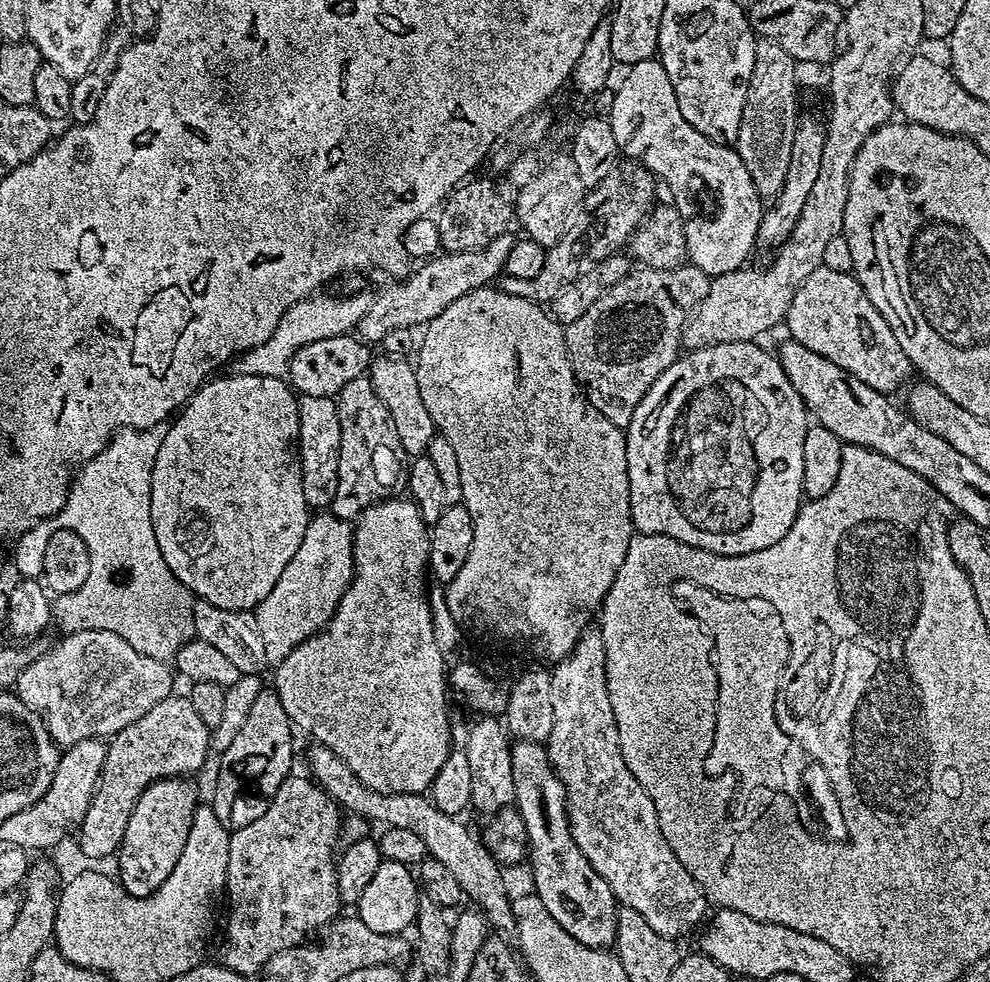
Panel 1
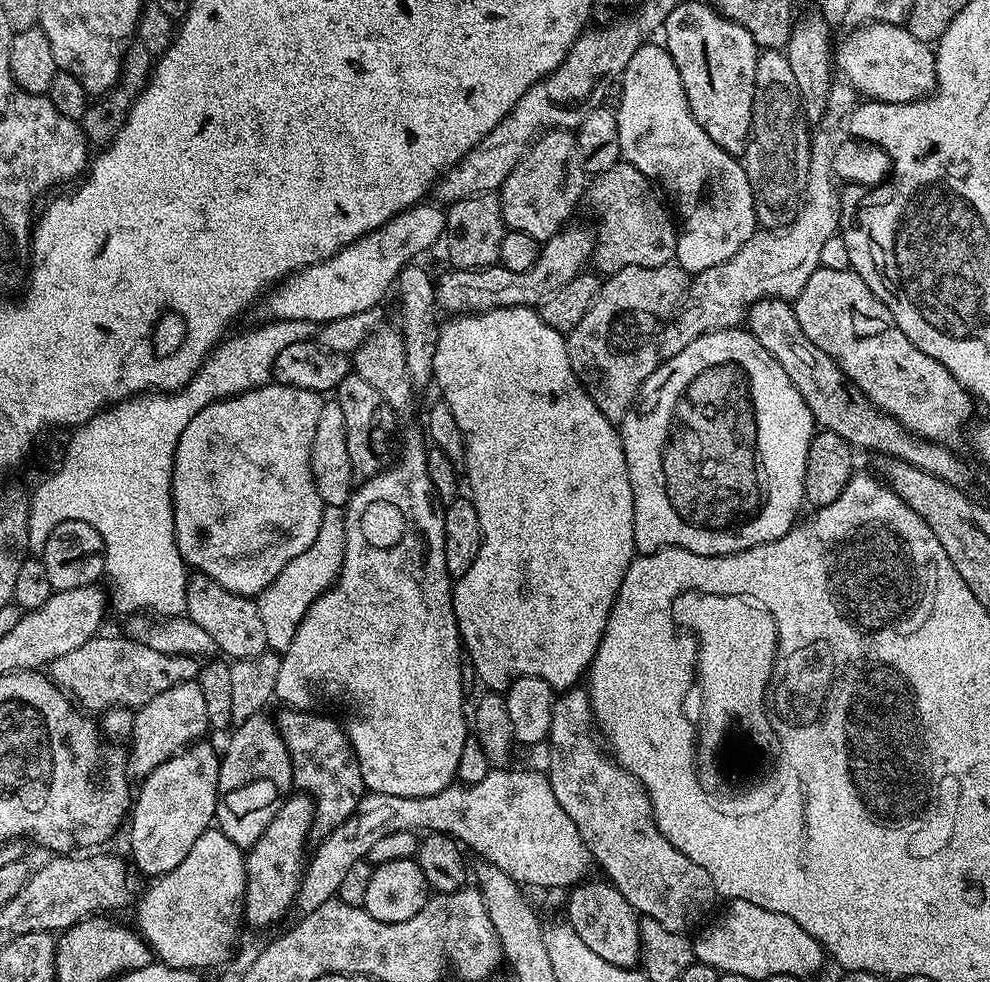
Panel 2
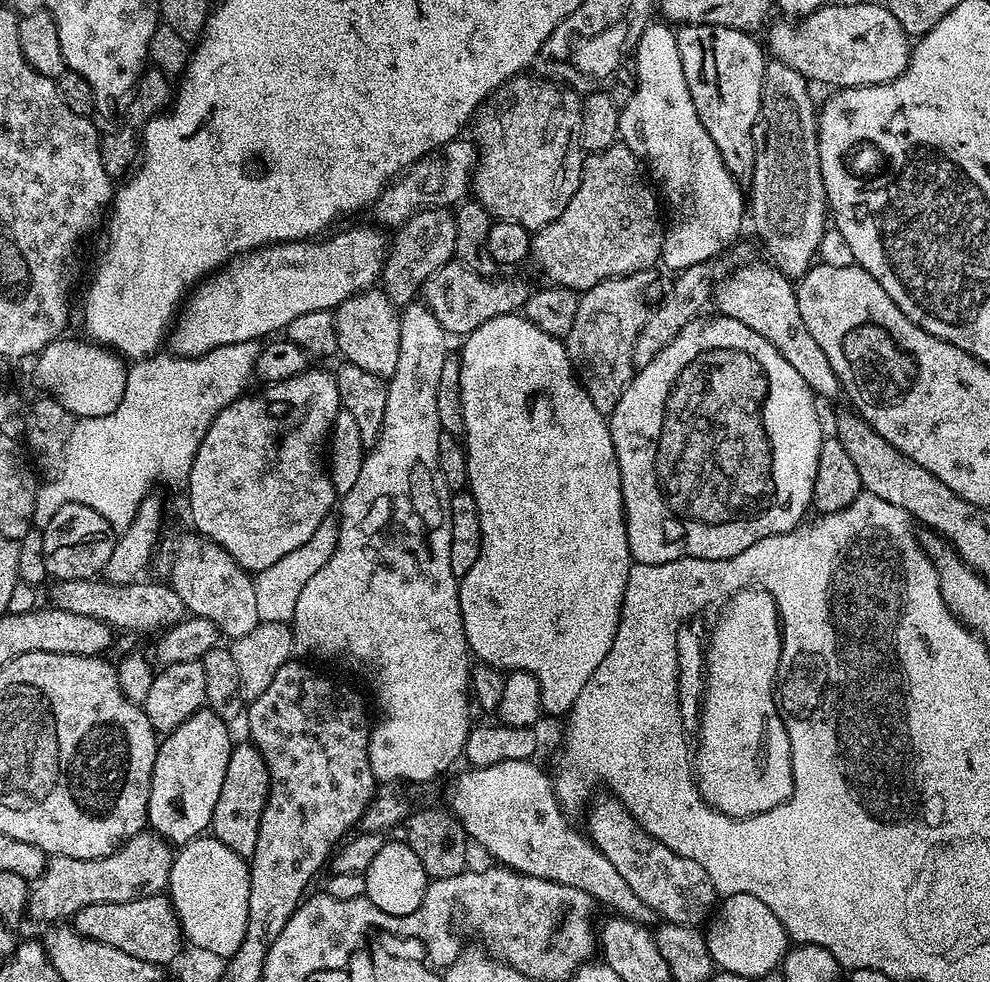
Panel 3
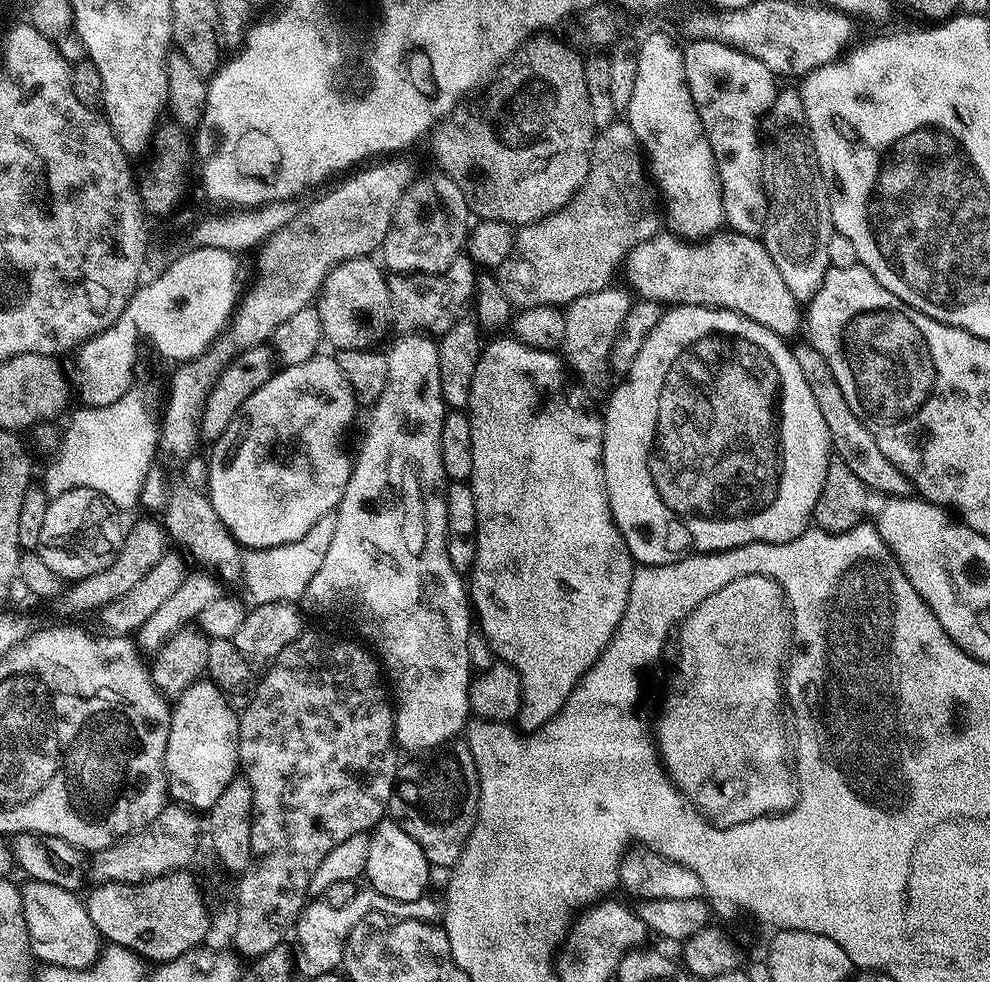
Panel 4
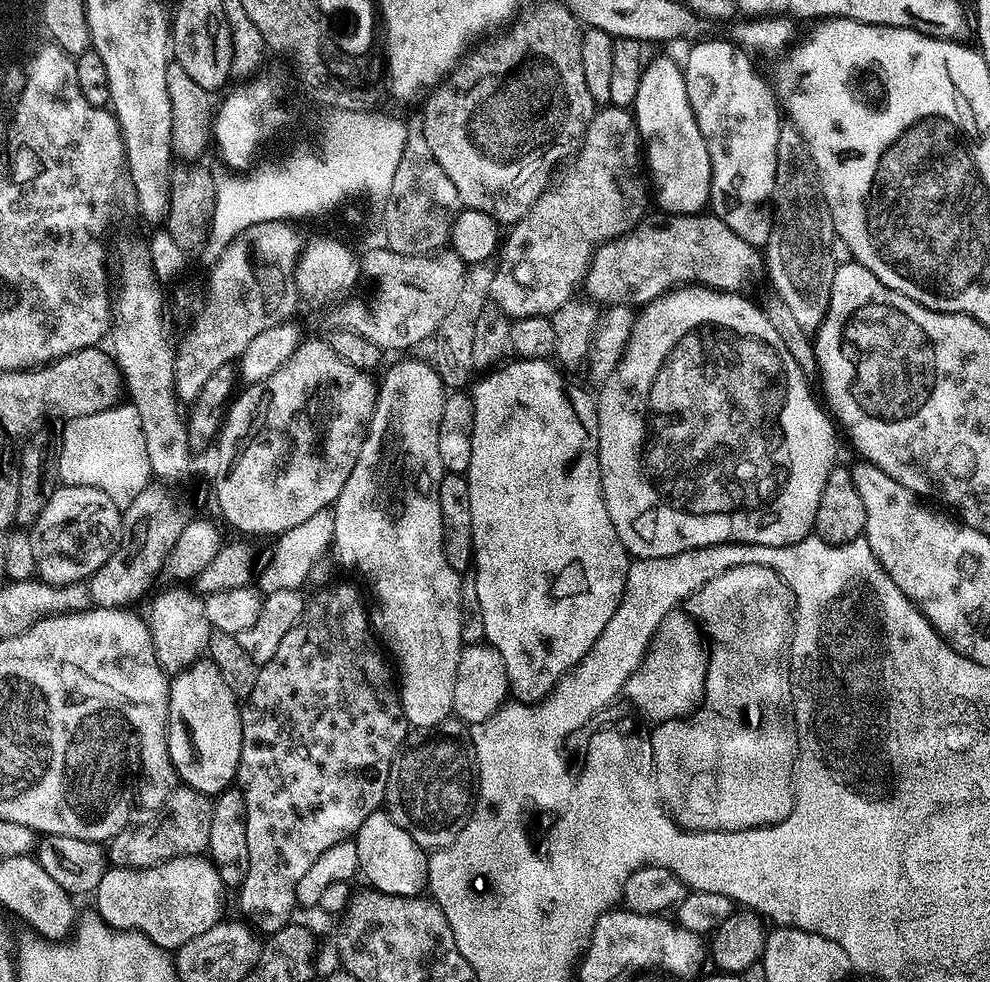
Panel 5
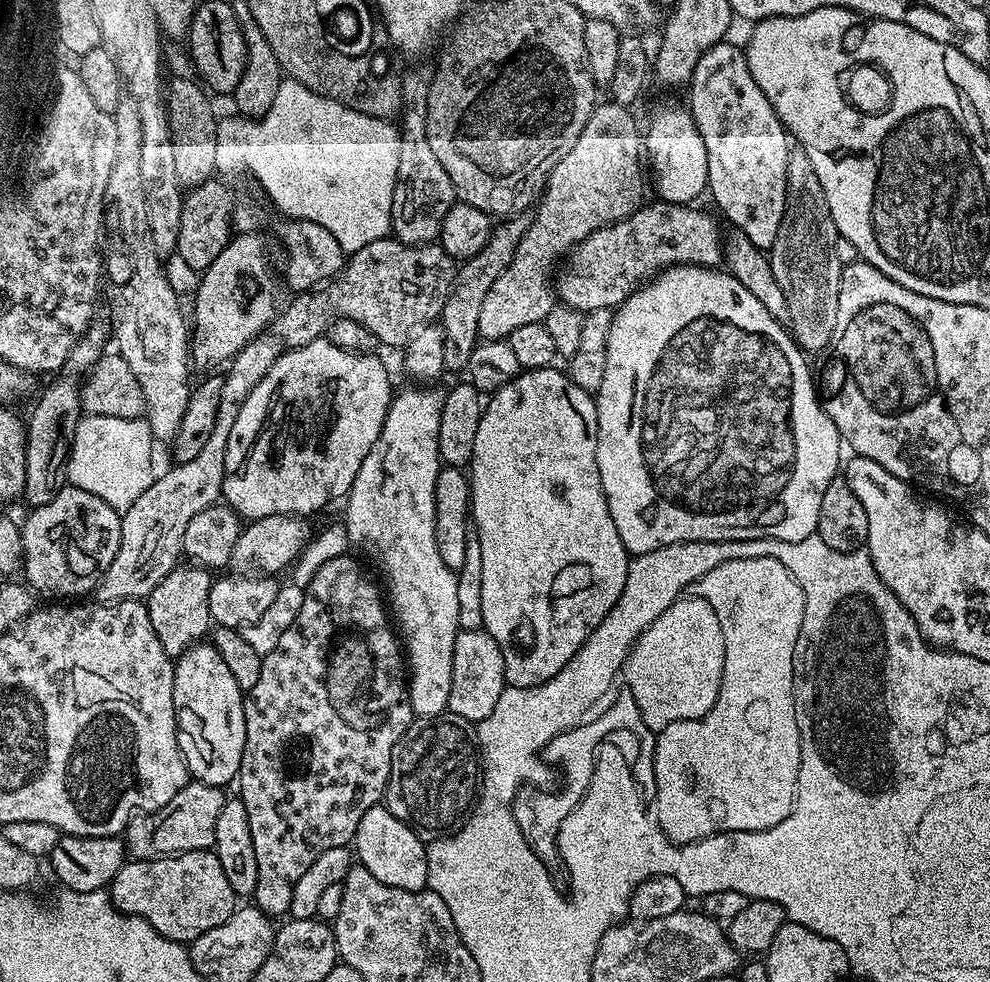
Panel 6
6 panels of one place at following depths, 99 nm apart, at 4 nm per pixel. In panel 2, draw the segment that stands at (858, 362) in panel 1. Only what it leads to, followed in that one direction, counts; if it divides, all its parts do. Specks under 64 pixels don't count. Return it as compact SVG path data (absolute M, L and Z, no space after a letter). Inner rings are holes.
M817 268L814 274L810 274L810 282L806 282L806 286L802 286L799 296L794 301L794 307L798 326L802 326L802 330L806 330L806 338L810 338L810 342L814 342L814 346L818 346L818 350L826 350L826 354L830 354L830 358L834 358L836 365L846 373L858 391L866 394L866 398L870 398L870 402L875 408L890 414L907 432L912 432L915 436L919 436L921 440L932 440L936 444L945 446L953 443L951 440L959 434L960 427L972 416L972 404L974 405L972 393L960 385L958 378L954 378L954 374L950 374L950 370L946 370L946 366L942 366L942 362L930 358L930 354L922 354L922 350L918 350L918 346L914 346L914 342L910 342L910 338L906 338L906 334L902 334L902 330L894 322L890 310L872 293L870 286L866 286L866 282L862 282L862 278L857 272Z

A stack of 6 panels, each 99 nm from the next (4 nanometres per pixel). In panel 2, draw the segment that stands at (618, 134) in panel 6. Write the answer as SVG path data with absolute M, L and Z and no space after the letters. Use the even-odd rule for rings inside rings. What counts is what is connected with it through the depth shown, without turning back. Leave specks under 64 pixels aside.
M623 162L591 177L586 188L586 204L596 215L594 247L590 257L595 271L611 274L626 266L662 266L676 259L677 225L656 197L657 189L634 166Z

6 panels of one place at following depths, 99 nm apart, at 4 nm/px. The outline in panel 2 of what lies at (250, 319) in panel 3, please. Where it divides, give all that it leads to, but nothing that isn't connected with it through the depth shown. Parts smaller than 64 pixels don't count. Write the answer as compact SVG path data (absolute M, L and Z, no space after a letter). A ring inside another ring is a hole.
M428 203L412 205L330 258L298 268L291 276L285 276L263 297L265 317L268 320L308 320L319 326L334 318L349 317L377 307L393 287L401 269L444 235L441 209L435 203Z

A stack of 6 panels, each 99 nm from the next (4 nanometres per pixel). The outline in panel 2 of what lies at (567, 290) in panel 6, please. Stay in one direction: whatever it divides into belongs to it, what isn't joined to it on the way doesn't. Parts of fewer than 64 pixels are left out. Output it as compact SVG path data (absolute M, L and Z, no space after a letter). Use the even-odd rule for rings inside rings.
M758 301L757 304L748 309L746 328L753 336L760 339L762 346L766 346L766 350L770 350L770 354L778 362L778 366L782 366L782 370L786 370L786 378L790 378L790 382L798 390L798 394L802 394L813 421L823 431L838 434L838 438L851 444L853 449L865 448L868 452L880 452L876 454L881 454L883 457L893 456L895 460L910 462L910 466L918 466L918 470L926 470L926 474L932 474L951 484L967 485L968 468L951 452L953 449L942 444L936 444L932 440L921 440L919 436L907 432L890 414L875 408L870 402L870 398L866 398L866 394L858 391L846 373L836 365L834 358L830 358L830 354L826 354L826 350L818 350L818 346L814 346L814 342L810 342L810 338L806 338L806 330L802 330L802 326L798 326L796 309L789 301Z

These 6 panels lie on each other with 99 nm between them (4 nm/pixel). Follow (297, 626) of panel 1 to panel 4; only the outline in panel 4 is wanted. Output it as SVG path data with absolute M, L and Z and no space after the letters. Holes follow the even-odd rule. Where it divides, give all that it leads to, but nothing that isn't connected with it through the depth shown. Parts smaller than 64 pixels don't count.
M329 514L318 518L302 538L294 542L279 544L273 548L250 548L242 555L242 585L253 596L256 604L286 604L301 599L310 586L310 578L322 566L326 550L334 539L335 515Z

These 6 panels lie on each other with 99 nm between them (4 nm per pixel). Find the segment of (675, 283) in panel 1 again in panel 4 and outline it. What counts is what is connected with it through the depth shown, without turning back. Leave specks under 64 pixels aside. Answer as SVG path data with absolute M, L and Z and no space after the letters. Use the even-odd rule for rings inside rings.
M609 286L594 294L586 294L564 308L566 338L562 349L563 359L575 375L576 372L580 375L578 377L580 387L596 402L607 401L614 387L614 376L610 371L612 347L634 303L631 291L623 292L616 287Z

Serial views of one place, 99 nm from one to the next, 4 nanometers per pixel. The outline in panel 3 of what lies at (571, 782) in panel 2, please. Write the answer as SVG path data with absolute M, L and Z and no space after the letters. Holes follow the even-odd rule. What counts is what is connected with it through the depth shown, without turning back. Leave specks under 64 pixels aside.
M615 807L590 809L588 824L596 831L595 845L626 878L634 894L669 924L696 926L701 923L699 920L707 921L717 903L718 893L706 870L702 870L698 862L682 858L674 854L674 850L659 844L624 807Z

